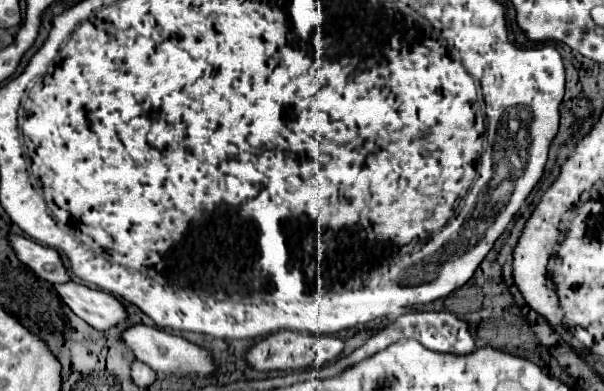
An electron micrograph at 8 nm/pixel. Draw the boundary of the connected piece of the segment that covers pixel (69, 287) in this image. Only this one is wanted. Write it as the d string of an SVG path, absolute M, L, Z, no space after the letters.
M72 280L64 284L54 284L54 290L76 316L80 316L96 330L106 330L126 320L126 310L122 302L102 290L92 290Z

